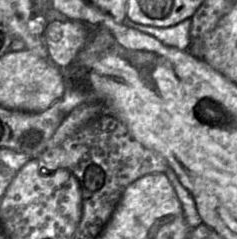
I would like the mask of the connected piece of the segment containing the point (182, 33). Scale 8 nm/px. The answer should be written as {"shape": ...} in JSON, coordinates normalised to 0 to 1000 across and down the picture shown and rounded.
{"shape":[[[544,79],[527,84],[527,105],[612,142],[637,146],[692,188],[781,213],[806,184],[802,126],[810,79],[785,79],[755,100],[717,113],[658,113],[570,96]]]}

